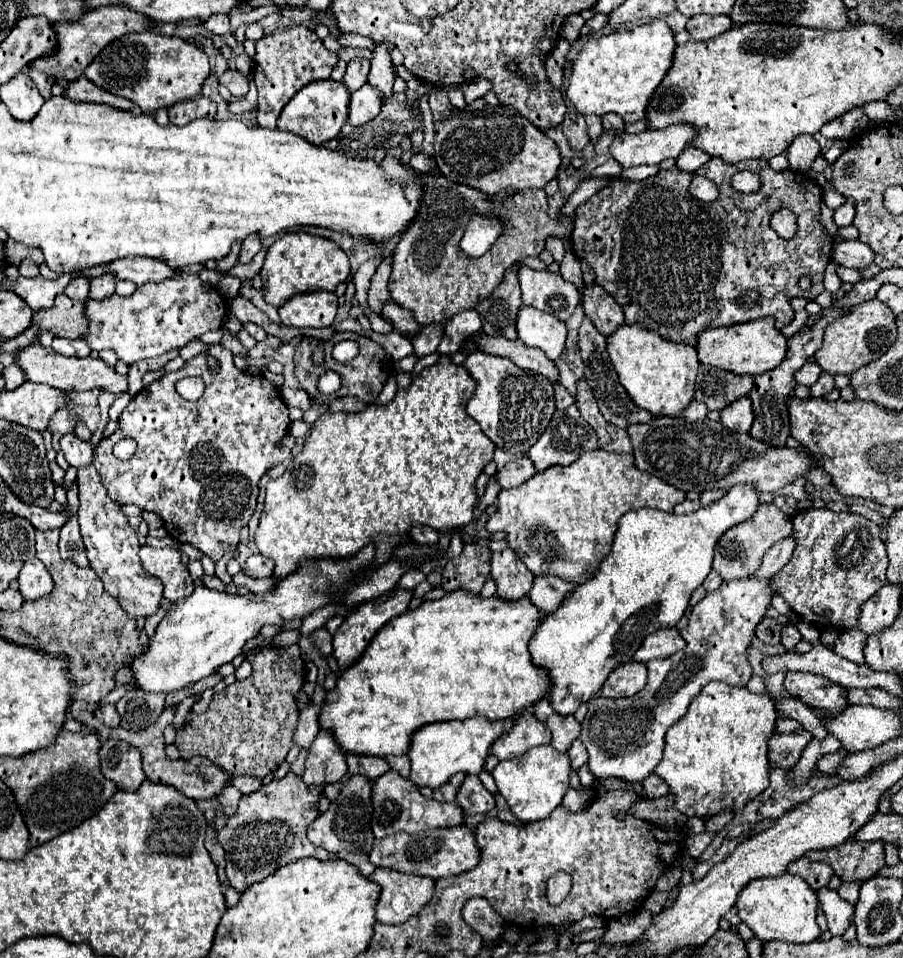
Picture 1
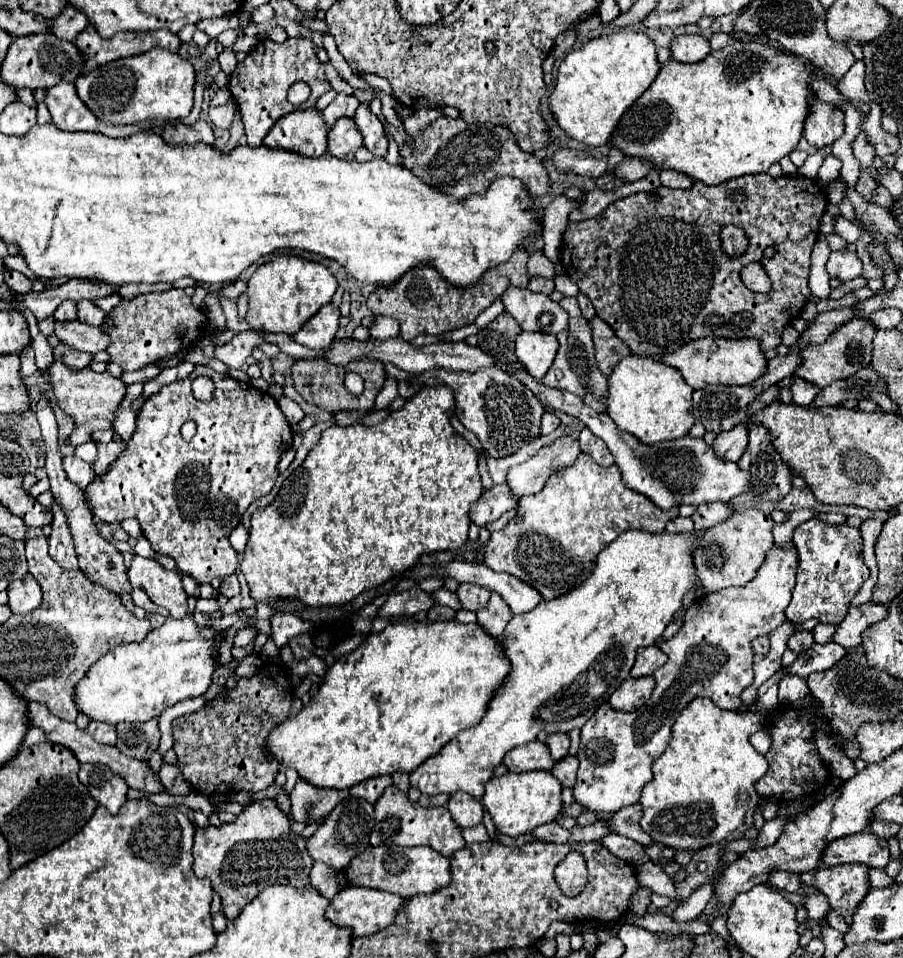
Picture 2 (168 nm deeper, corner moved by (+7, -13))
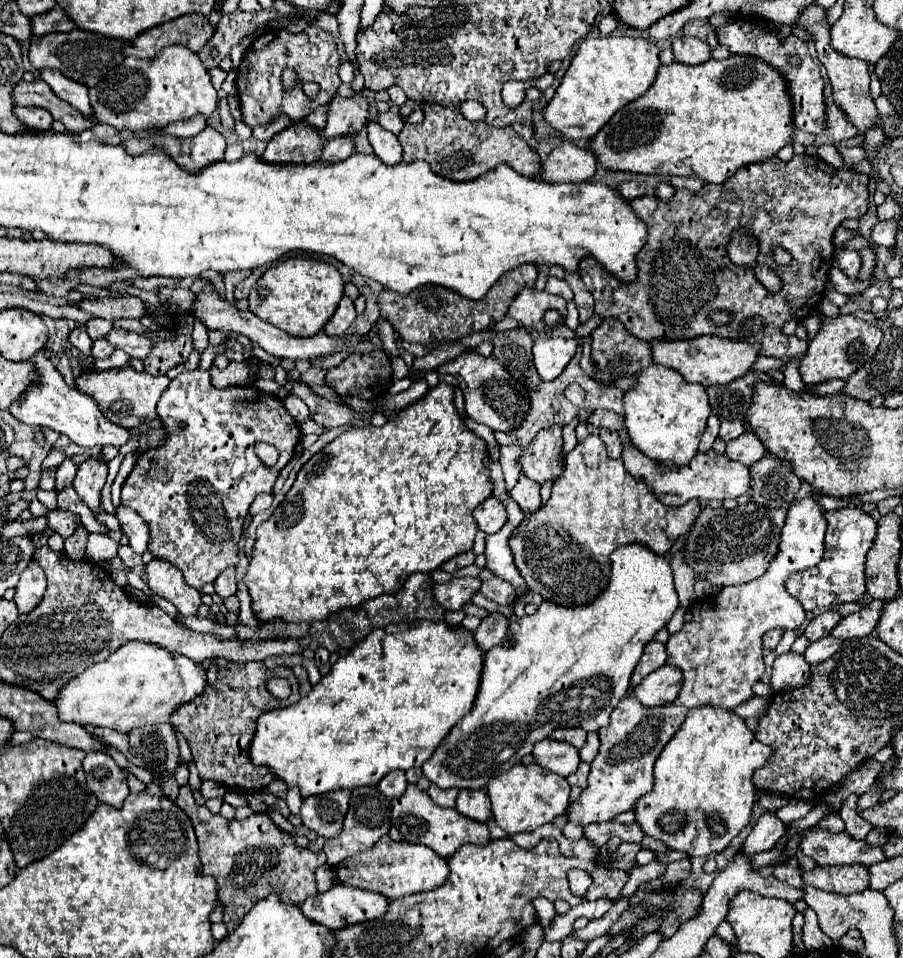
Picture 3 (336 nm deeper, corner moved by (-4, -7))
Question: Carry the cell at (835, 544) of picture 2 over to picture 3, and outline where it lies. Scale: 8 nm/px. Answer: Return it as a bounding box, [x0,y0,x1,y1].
[785,506,877,612]

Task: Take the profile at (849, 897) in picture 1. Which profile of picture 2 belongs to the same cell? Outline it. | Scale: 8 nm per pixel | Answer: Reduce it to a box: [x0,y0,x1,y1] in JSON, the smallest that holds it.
[826,910,848,932]

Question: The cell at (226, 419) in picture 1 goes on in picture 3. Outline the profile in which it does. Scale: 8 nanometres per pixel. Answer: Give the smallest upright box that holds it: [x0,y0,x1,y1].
[121,370,301,590]

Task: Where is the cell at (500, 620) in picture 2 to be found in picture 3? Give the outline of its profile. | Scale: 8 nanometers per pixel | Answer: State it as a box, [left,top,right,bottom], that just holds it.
[473,614,509,652]

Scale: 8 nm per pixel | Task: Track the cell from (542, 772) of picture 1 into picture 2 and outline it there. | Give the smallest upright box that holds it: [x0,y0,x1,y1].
[482,770,562,836]

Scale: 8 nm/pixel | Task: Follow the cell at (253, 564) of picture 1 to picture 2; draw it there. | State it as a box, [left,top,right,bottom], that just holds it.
[220,574,240,598]

